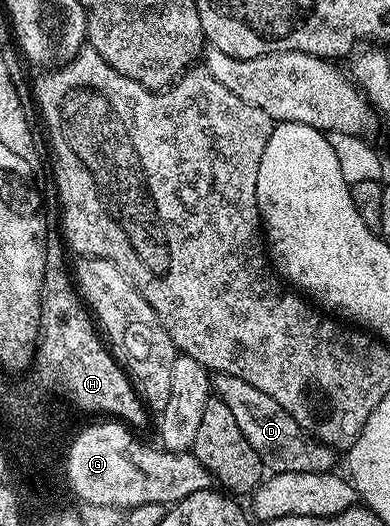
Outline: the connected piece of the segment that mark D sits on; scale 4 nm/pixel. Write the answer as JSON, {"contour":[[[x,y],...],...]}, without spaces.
{"contour":[[[216,373],[213,377],[213,393],[218,400],[229,407],[237,427],[241,427],[241,435],[249,439],[249,447],[257,451],[264,470],[271,473],[284,473],[285,471],[313,471],[314,473],[330,473],[336,468],[336,450],[329,445],[323,445],[318,439],[304,431],[277,403],[277,399],[265,395],[253,383],[245,383],[245,379],[237,379],[228,373]]]}

